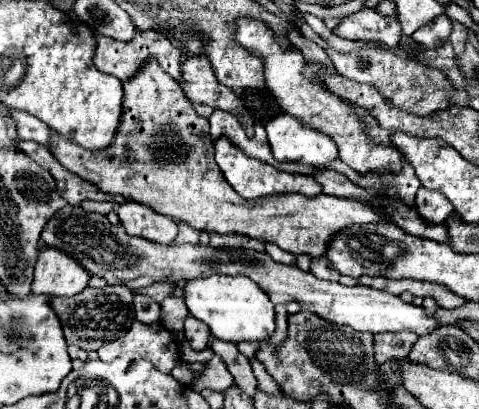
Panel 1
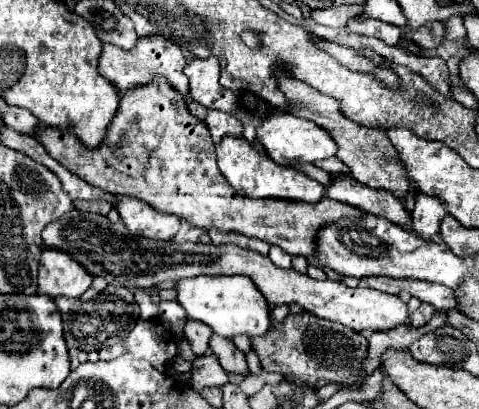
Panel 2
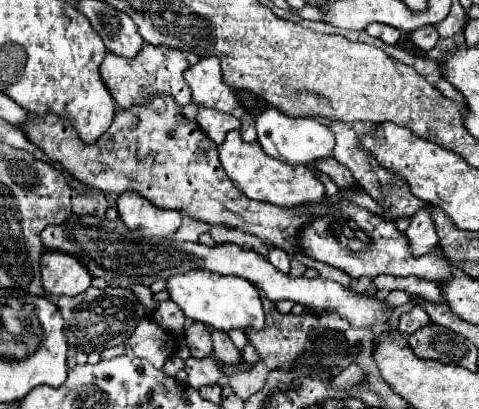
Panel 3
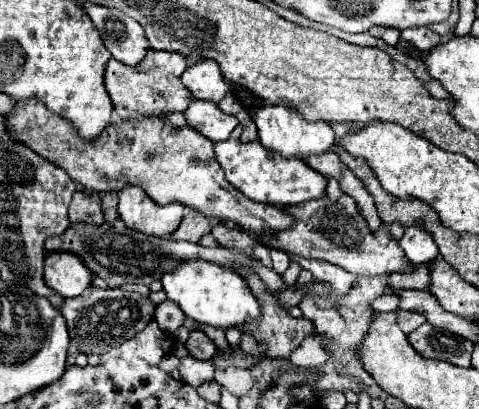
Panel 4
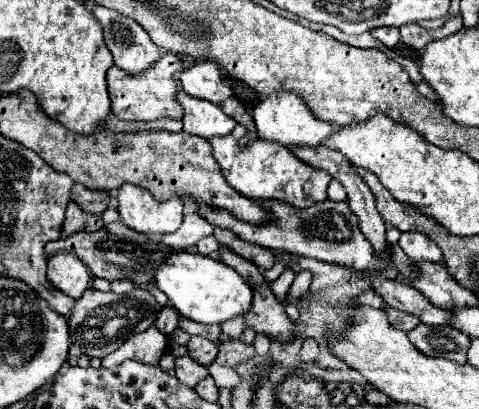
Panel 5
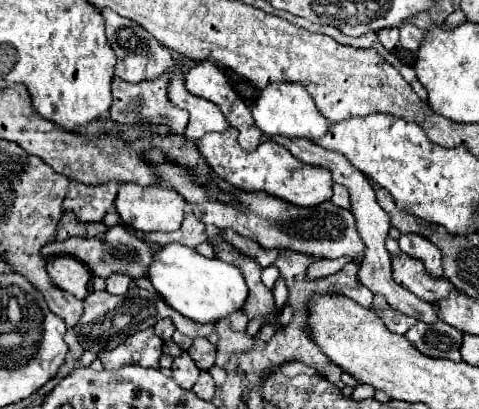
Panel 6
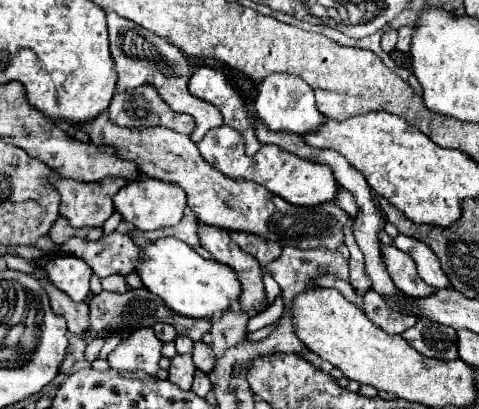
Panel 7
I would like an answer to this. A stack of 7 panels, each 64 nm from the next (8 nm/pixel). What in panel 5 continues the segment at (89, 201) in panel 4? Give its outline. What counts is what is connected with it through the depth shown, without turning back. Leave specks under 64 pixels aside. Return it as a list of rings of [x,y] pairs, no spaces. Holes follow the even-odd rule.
[[[76,202],[68,204],[66,210],[66,218],[64,218],[64,228],[62,228],[62,236],[70,236],[70,232],[80,232],[80,230],[100,230],[104,226],[102,218],[86,212],[84,208],[80,208]]]

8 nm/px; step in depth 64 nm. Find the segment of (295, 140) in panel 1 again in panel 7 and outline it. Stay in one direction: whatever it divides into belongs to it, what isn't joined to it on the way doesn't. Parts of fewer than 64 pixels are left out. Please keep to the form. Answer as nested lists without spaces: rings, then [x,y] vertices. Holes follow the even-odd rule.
[[[284,74],[268,76],[260,84],[260,90],[258,90],[258,96],[256,96],[256,104],[254,104],[254,116],[268,130],[294,132],[294,134],[318,132],[326,122],[326,118],[318,112],[318,108],[314,104],[312,88],[308,88],[308,84],[304,84],[304,80],[300,80],[298,76],[284,76]]]

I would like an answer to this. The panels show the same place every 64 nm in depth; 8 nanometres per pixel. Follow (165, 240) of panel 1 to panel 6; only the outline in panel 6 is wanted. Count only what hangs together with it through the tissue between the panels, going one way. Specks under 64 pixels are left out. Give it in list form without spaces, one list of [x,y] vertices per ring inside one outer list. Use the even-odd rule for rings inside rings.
[[[122,184],[114,204],[122,222],[134,228],[136,232],[174,232],[180,228],[184,220],[186,200],[170,188],[160,188],[160,186],[142,188],[138,184]]]

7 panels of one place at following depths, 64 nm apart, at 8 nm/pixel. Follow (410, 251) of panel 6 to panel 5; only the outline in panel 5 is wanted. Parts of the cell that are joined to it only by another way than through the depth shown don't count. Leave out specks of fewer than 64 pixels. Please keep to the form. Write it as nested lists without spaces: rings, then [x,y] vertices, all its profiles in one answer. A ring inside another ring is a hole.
[[[402,232],[398,246],[404,250],[404,254],[410,260],[430,260],[430,262],[442,262],[440,248],[424,234],[420,232]]]

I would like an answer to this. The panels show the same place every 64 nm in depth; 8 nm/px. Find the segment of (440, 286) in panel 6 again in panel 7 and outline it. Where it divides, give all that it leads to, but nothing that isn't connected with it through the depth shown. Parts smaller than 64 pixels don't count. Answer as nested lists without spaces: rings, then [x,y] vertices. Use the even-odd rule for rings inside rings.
[[[382,246],[384,258],[388,264],[388,274],[392,276],[392,282],[408,296],[412,298],[428,298],[438,288],[428,286],[422,278],[418,278],[418,270],[414,260],[410,260],[408,254],[400,252],[396,246]]]

